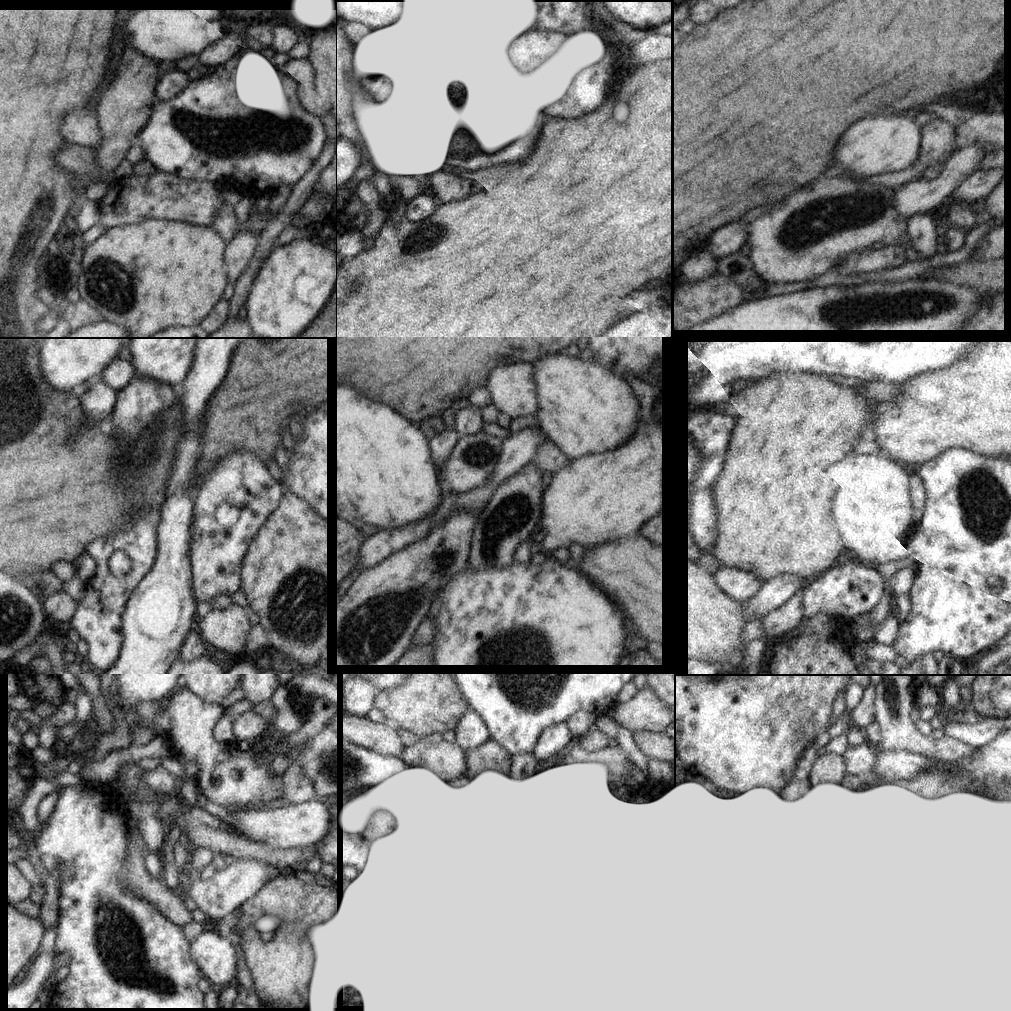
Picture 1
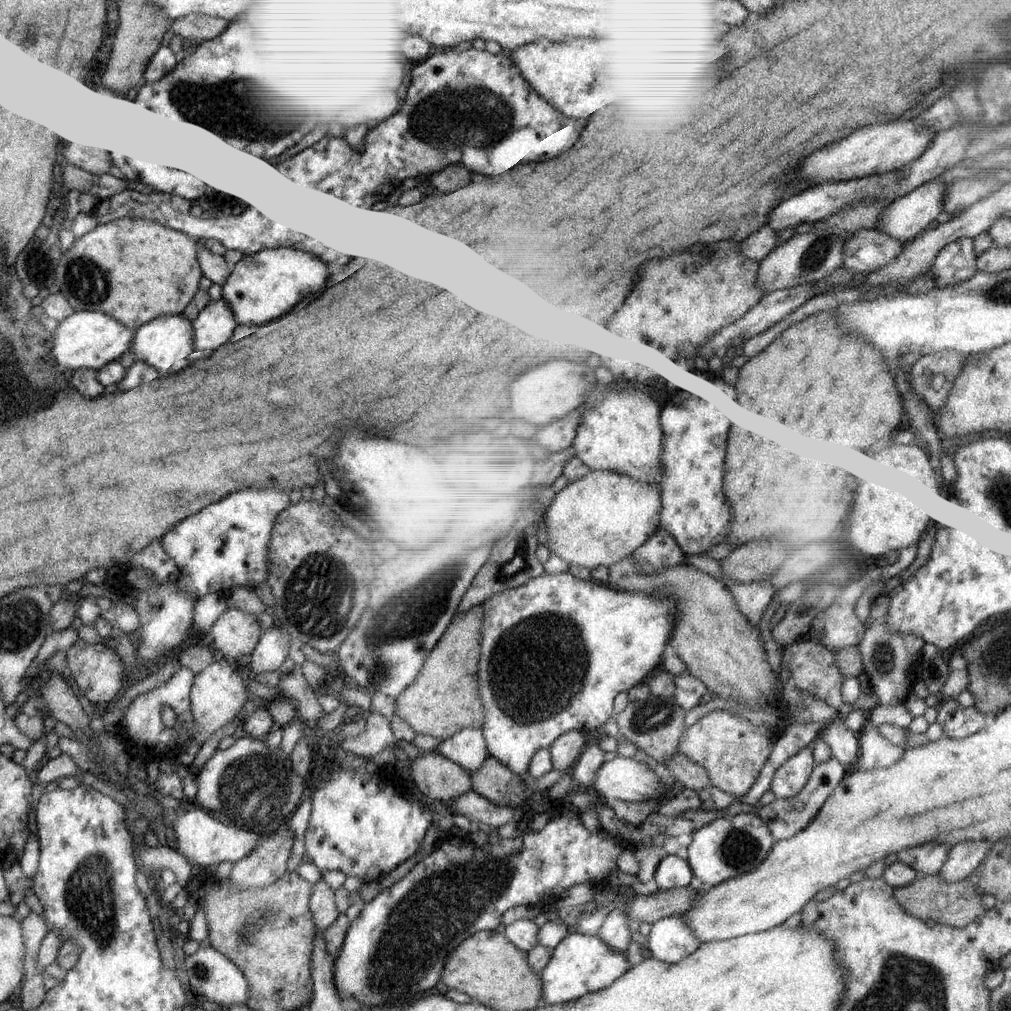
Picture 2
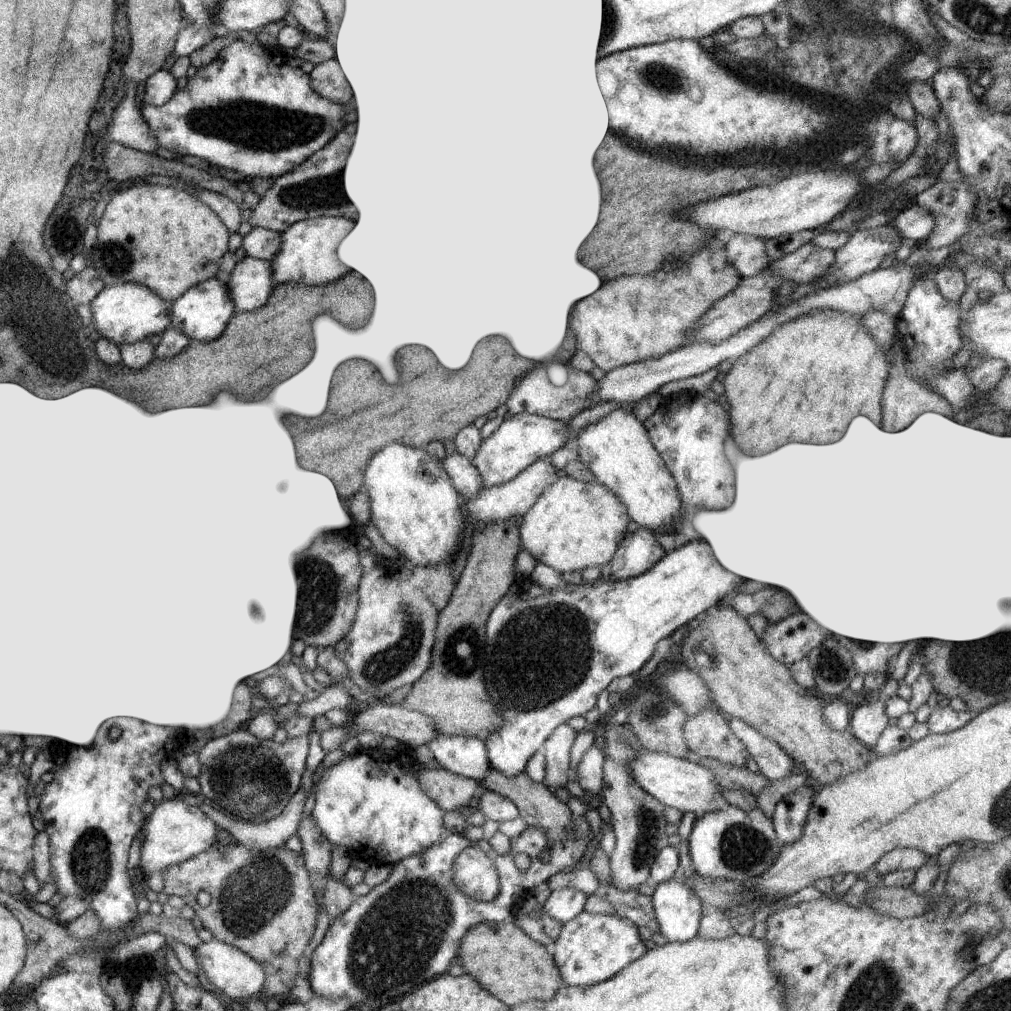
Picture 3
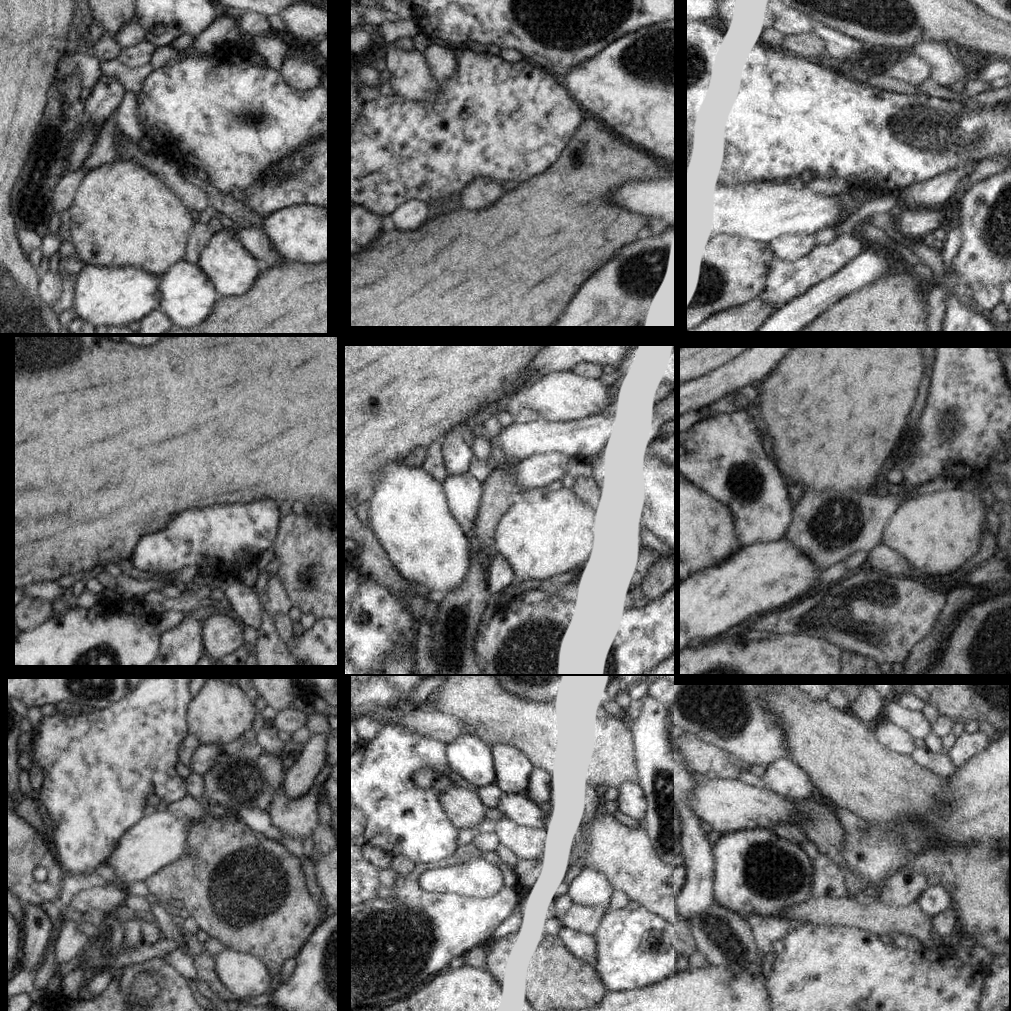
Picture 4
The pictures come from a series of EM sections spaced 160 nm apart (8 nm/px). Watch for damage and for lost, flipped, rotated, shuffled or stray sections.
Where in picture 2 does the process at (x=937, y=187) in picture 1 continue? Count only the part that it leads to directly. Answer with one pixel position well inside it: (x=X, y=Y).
(x=907, y=218)

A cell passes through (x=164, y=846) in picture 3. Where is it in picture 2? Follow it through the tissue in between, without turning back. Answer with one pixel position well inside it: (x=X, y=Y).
(x=201, y=839)

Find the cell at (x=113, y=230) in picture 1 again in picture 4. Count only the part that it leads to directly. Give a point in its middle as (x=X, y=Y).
(x=126, y=215)

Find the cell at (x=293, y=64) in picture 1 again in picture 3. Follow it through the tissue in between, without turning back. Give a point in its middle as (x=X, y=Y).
(x=331, y=79)

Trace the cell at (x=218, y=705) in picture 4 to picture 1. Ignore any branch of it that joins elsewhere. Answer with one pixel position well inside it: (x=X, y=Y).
(x=212, y=678)

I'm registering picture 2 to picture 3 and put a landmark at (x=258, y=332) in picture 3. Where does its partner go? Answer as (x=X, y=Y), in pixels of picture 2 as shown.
(x=264, y=344)

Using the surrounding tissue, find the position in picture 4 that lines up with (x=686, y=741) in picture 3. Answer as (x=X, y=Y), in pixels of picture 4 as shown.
(x=701, y=756)

